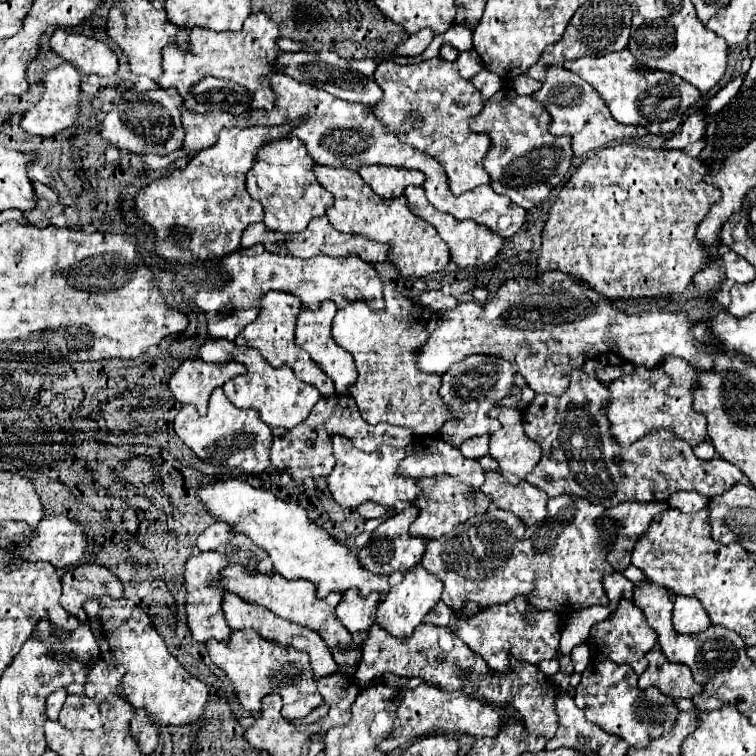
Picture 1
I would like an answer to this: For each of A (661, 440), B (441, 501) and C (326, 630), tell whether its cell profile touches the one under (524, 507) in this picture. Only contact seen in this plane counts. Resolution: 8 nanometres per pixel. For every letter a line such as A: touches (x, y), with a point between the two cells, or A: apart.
A: touches (537, 488)
B: touches (486, 495)
C: apart

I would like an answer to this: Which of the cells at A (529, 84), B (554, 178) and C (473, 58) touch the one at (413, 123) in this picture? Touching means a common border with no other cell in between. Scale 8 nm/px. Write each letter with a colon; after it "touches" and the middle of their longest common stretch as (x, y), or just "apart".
A: apart
B: touches (484, 133)
C: touches (459, 73)

